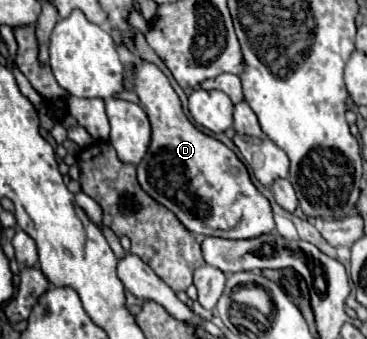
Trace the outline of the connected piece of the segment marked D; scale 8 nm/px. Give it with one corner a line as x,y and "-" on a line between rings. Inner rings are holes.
138,61
136,69
136,93
140,97
140,103
144,107
144,111
148,113
150,125
152,125
152,141
148,147
146,157
140,161
138,165
138,183
142,185
142,189
160,205
164,205
166,209
170,209
176,219
192,233
202,233
202,235
222,235
222,237
256,237
260,233
270,233
274,229
274,221
272,221
272,209
270,203
264,195
260,195
260,191
252,185
250,175
246,173
246,167
242,165
242,161
234,155
234,151
230,151
222,141
202,133
200,129
196,129
184,115
180,99
176,95
176,91
172,89
168,77
152,63
146,61
-
248,213
256,213
256,223
248,223
248,225
256,225
256,227
248,227
248,229
238,229
238,231
228,231
234,229
242,217
248,217

